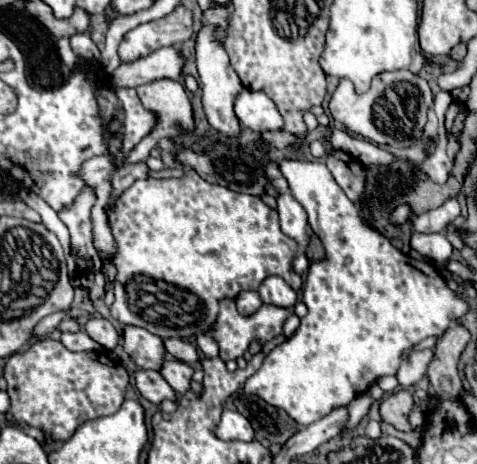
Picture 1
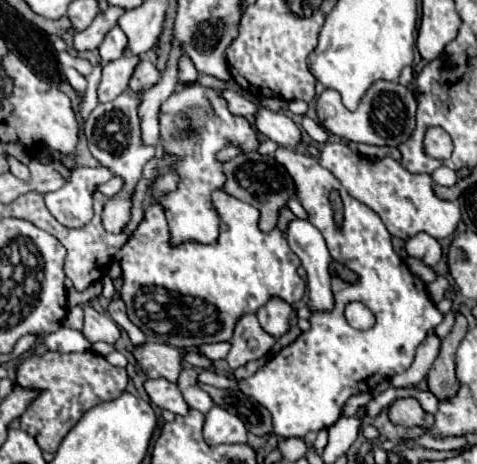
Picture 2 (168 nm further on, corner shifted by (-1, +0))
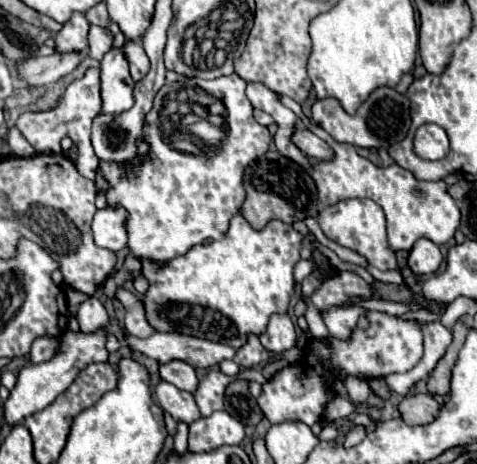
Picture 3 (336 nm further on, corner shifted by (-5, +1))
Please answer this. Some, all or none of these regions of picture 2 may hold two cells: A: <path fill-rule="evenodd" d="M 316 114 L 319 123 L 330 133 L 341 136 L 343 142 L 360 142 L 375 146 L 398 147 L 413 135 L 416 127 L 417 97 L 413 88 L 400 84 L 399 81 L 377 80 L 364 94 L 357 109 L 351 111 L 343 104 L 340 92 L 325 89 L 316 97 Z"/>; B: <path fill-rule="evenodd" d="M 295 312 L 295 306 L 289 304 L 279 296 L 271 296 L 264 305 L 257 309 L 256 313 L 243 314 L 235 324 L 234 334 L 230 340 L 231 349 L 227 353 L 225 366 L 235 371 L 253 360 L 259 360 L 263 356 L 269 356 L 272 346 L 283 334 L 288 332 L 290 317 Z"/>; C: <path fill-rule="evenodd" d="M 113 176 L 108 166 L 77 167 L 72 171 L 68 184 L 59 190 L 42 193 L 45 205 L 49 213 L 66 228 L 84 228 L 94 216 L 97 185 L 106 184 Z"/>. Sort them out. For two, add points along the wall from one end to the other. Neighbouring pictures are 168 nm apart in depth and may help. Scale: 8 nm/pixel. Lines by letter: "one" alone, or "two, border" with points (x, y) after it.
A: one
B: two, border (256, 313), (255, 315), (260, 325), (276, 338)
C: one

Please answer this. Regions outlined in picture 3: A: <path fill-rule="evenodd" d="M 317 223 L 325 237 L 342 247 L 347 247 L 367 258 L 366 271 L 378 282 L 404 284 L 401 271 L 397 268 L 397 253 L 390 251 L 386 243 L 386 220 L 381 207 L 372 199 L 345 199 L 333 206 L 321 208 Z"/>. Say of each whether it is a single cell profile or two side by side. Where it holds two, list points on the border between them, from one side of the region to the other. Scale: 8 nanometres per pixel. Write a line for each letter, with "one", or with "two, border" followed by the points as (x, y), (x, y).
A: two, border (369, 265), (371, 264), (382, 271), (389, 268), (397, 270)

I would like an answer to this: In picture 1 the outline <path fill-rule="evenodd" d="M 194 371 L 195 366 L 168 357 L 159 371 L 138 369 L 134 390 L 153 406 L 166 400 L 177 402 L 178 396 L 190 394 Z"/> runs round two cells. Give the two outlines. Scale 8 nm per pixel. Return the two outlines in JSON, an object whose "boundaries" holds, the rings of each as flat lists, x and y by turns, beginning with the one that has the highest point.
{"boundaries":[[[170,357,165,359,164,365,159,370,178,396,188,396,190,394,194,371,195,366,179,362,179,360]],[[141,370,135,372,135,392,149,400,153,406,166,400,177,402,177,392,166,382,164,376,156,370]]]}

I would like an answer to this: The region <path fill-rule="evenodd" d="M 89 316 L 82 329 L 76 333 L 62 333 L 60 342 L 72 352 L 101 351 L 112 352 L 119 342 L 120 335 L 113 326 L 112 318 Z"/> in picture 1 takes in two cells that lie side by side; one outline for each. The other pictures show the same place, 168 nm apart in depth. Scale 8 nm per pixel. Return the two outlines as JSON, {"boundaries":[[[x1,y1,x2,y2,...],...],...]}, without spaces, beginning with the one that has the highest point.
{"boundaries":[[[98,316,86,318,88,322,86,322,86,325,83,322,82,328,85,329,92,340,100,344,102,350,111,353,118,345,120,335,113,326,112,318,107,316,108,320,106,320,106,318,98,318]],[[81,329,76,333,62,333,60,342,65,348,72,352,88,352,88,351,101,351,100,344,96,343,88,336,85,329]]]}

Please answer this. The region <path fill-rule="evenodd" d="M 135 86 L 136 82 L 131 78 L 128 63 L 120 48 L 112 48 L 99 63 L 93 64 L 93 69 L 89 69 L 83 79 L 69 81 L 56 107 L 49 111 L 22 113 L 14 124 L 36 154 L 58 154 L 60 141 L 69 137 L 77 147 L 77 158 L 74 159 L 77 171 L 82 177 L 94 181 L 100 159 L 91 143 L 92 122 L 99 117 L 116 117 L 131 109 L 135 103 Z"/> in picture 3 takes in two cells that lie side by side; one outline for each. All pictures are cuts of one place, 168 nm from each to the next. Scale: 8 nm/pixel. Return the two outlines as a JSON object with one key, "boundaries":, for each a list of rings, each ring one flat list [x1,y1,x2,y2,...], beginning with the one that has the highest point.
{"boundaries":[[[112,48,97,63,100,74,101,109,99,117,116,117,131,109,135,103,134,87,128,63,120,48]],[[93,64,93,69,89,69,83,79,71,79,58,102,57,106,49,111,22,113,15,121,15,127,35,149,36,154,58,154,60,141,64,137,69,137,77,147,77,158,74,159,77,171,82,177,94,181,100,161,91,143,92,122,99,118,98,112,101,109,100,74,97,64]]]}

